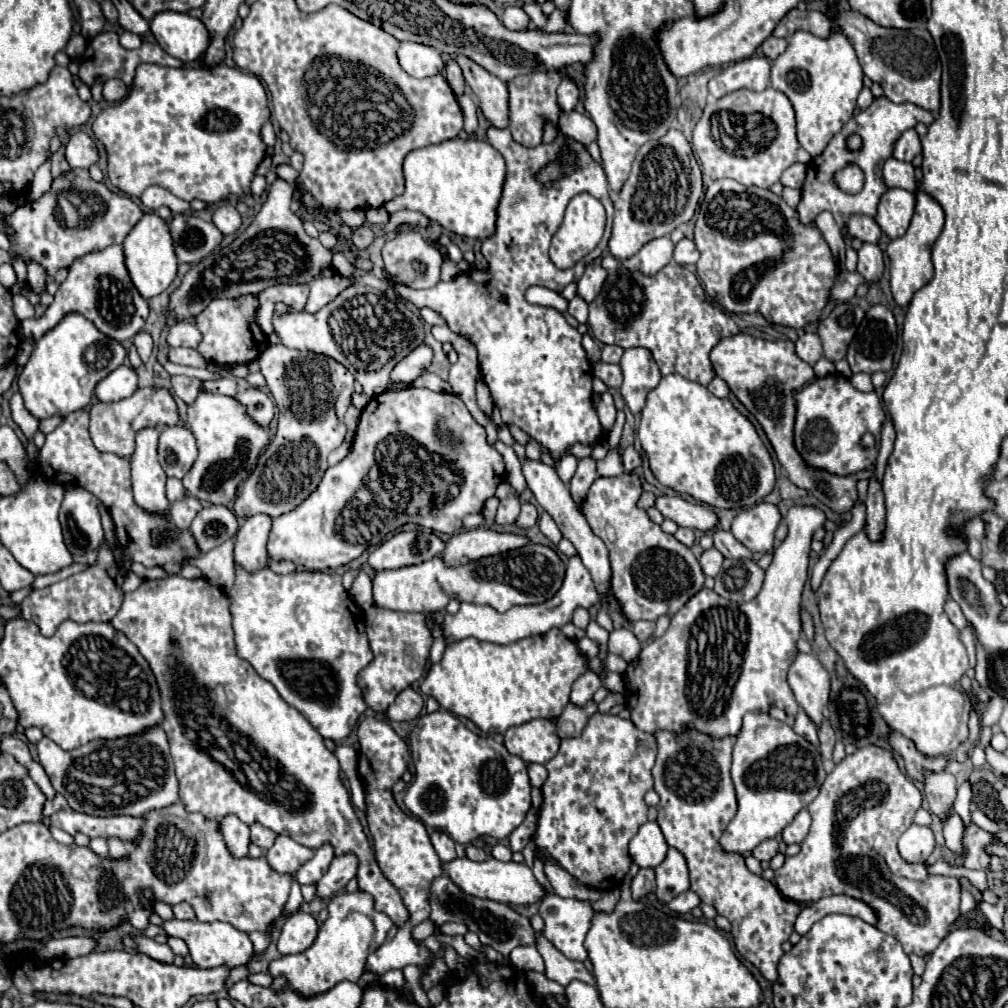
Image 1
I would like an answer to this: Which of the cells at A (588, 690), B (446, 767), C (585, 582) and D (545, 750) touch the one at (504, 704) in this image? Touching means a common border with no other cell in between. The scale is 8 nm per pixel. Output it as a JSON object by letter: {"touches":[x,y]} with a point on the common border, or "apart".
{"A":{"touches":[573,683]},"B":{"touches":[452,712]},"C":{"touches":[500,643]},"D":{"touches":[525,723]}}

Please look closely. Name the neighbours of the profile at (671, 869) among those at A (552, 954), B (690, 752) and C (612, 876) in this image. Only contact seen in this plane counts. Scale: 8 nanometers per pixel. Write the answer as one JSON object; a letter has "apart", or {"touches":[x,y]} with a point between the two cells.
{"A":"apart","B":{"touches":[685,861]},"C":"apart"}

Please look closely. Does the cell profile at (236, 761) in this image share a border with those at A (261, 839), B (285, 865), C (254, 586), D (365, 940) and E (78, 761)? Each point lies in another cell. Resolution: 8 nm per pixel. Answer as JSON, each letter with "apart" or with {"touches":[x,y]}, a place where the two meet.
{"A":{"touches":[264,826]},"B":{"touches":[296,841]},"C":{"touches":[263,677]},"D":{"touches":[375,906]},"E":{"touches":[172,760]}}

